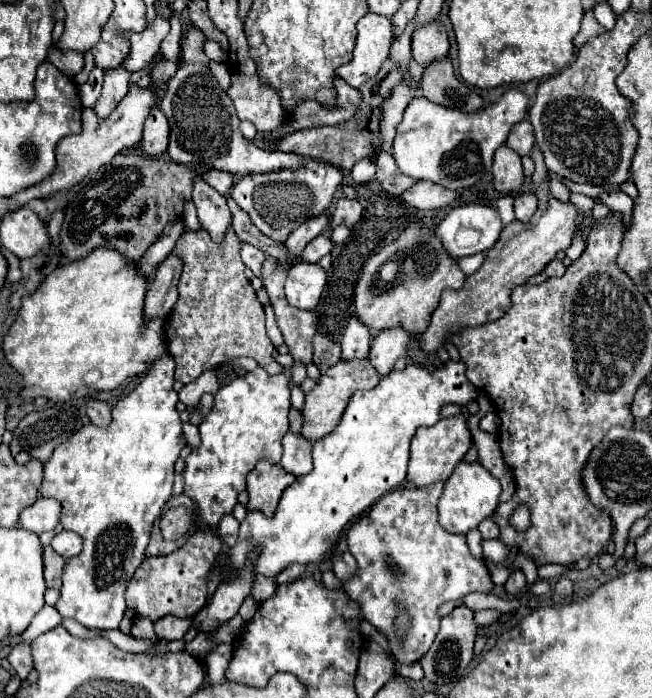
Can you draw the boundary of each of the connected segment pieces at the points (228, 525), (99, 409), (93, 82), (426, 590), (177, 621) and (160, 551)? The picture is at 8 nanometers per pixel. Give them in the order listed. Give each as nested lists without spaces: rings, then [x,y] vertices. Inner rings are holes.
[[[232,514],[224,516],[220,520],[220,524],[218,524],[218,534],[220,534],[222,542],[226,542],[228,546],[234,546],[236,538],[238,538],[238,528],[240,528],[240,524],[238,524],[238,520]]]
[[[88,400],[86,414],[88,414],[90,422],[96,426],[106,426],[110,422],[110,408],[102,400]]]
[[[94,70],[94,72],[90,72],[88,82],[78,88],[80,102],[82,102],[84,108],[92,108],[94,102],[98,100],[98,94],[100,94],[100,88],[102,88],[102,80],[104,80],[104,70]]]
[[[436,482],[434,486],[426,486],[422,490],[418,488],[392,490],[390,494],[382,496],[372,506],[370,514],[364,516],[360,522],[356,522],[348,532],[348,550],[356,558],[358,570],[352,574],[352,578],[342,580],[342,586],[348,592],[348,596],[352,596],[360,604],[364,618],[388,638],[390,650],[396,662],[400,664],[418,662],[422,654],[426,654],[426,650],[432,646],[440,626],[440,618],[438,618],[440,604],[448,600],[458,600],[470,592],[490,592],[494,586],[484,560],[474,558],[470,554],[464,534],[452,534],[440,526],[436,504],[442,490],[444,490],[442,482]],[[394,568],[398,568],[400,574],[396,574]],[[400,608],[410,616],[410,628],[404,632],[404,636],[398,636],[398,630],[394,626]]]
[[[166,616],[166,618],[160,618],[154,628],[156,628],[156,636],[160,640],[180,640],[186,630],[192,626],[192,620],[190,618],[174,618],[174,616]]]
[[[154,522],[154,528],[152,528],[152,538],[150,538],[150,544],[146,548],[146,556],[166,556],[166,554],[172,554],[174,550],[178,550],[182,544],[186,542],[186,538],[180,538],[176,542],[166,542],[162,538],[162,532],[158,528],[158,522]]]

